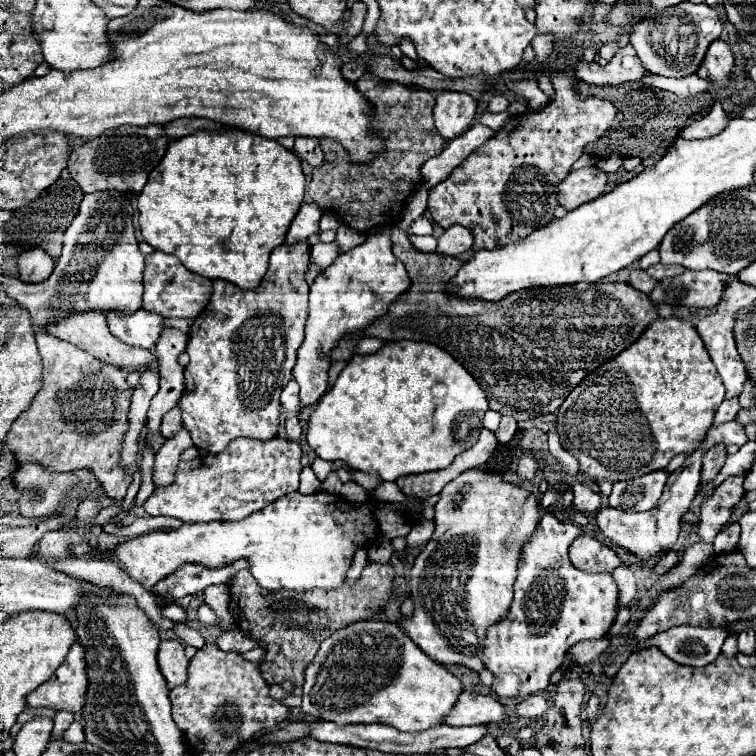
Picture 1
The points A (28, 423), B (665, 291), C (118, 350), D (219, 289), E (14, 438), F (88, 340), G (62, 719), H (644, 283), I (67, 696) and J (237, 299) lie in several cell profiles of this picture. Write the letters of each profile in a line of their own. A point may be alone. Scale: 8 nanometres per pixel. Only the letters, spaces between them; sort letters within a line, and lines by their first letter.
A E
B
C F
D J
G
H
I

